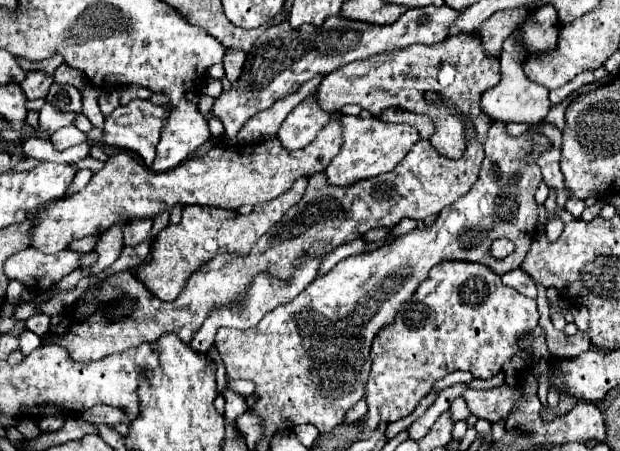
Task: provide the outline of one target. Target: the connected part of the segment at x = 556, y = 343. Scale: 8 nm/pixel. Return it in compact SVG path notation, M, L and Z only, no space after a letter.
M538 286L538 312L540 312L540 326L546 334L546 348L552 356L576 356L578 352L586 352L590 348L590 336L586 332L576 332L574 336L566 336L564 332L556 330L548 316L548 300L546 290Z

